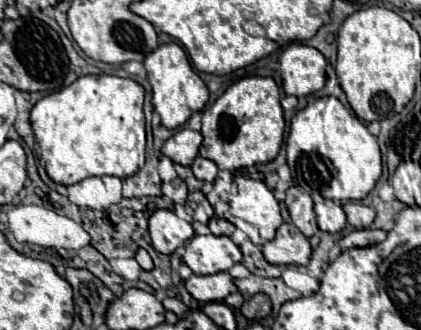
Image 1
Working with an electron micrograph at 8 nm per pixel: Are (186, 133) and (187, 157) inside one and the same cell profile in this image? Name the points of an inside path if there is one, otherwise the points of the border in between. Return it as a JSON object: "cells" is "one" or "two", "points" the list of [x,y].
{"cells":"one","points":[[191,145]]}

